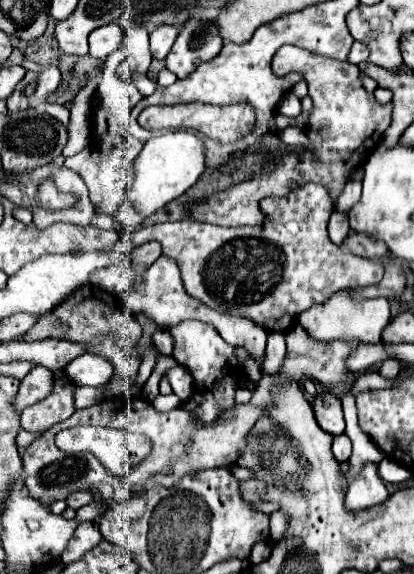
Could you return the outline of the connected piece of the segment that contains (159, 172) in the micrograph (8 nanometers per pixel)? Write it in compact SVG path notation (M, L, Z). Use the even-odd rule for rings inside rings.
M168 131L150 139L134 159L132 181L126 189L126 199L142 215L150 217L166 203L178 199L204 173L204 143L188 131Z

